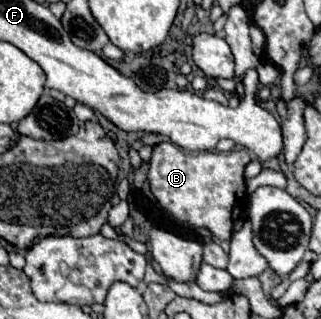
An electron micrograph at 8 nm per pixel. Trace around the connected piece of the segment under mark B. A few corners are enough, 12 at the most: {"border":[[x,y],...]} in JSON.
{"border":[[153,146],[151,192],[173,218],[231,240],[247,150]]}

